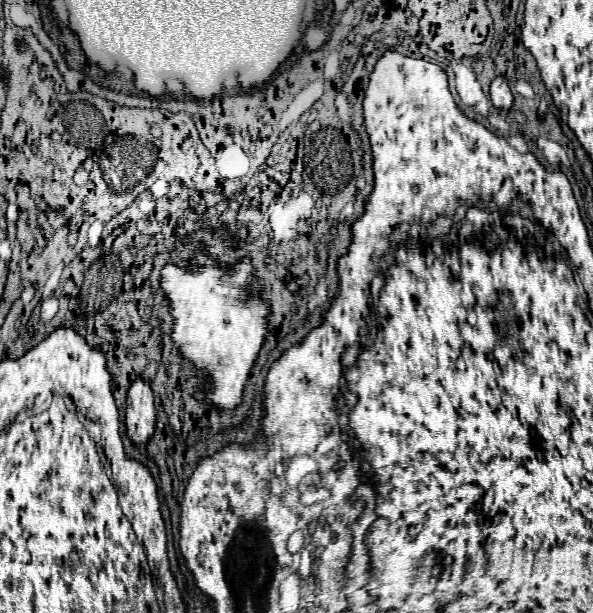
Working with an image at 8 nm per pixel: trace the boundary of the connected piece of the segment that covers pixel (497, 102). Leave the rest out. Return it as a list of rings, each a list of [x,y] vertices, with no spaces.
[[[504,76],[494,78],[494,82],[490,84],[490,100],[492,100],[494,108],[498,108],[498,110],[508,110],[512,106],[514,96],[512,96],[512,90]]]

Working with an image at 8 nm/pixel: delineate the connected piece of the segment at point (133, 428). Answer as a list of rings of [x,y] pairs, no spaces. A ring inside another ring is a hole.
[[[136,378],[128,388],[126,404],[126,428],[132,442],[148,442],[156,426],[156,408],[150,384],[144,378]]]

